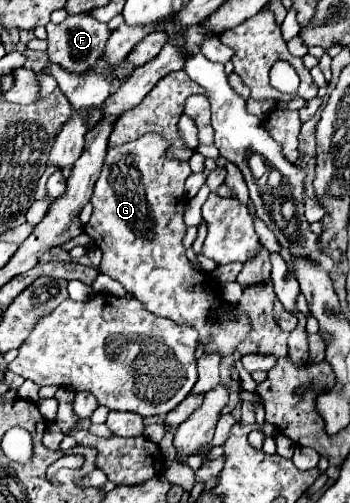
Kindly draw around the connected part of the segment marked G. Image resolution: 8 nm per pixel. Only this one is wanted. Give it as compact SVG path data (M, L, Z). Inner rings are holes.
M156 133L108 149L92 191L90 203L94 211L84 225L84 233L104 253L100 273L120 281L154 315L168 317L180 325L192 325L200 335L200 343L210 337L206 351L218 351L226 357L252 331L252 325L238 307L238 321L220 321L218 309L226 303L216 283L202 273L196 277L194 267L186 259L182 245L186 225L182 215L186 205L184 181L190 175L190 167L186 161L168 159L166 149L168 141Z

